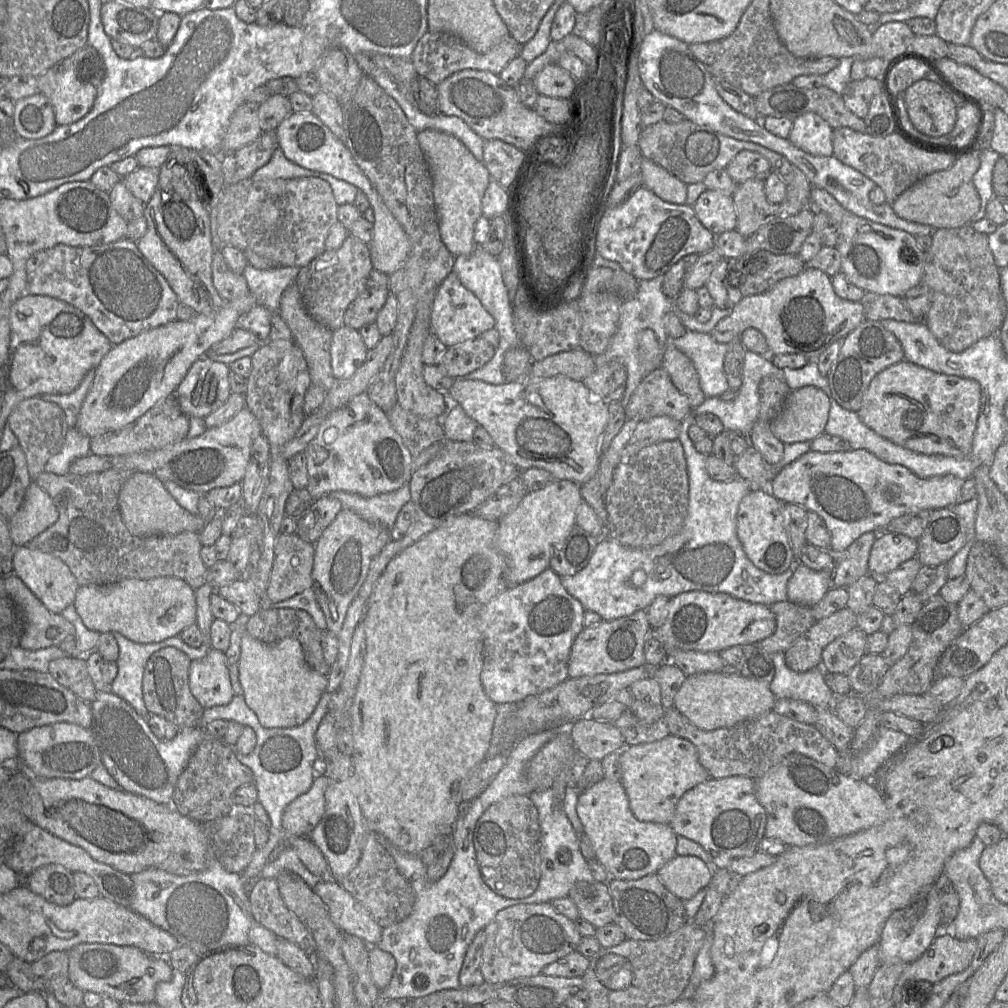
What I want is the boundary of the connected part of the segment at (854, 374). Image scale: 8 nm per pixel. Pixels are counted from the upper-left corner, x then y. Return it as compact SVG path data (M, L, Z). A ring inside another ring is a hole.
M864 320L843 339L838 357L827 374L832 397L842 408L858 412L873 378L903 360L904 351L895 335L879 321Z

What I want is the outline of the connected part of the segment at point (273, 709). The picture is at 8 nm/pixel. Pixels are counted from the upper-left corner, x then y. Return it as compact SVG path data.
M243 630L238 670L242 696L265 728L293 728L303 724L313 713L328 685L326 675L311 670L307 665L301 644L293 637L284 638L277 644L265 644Z

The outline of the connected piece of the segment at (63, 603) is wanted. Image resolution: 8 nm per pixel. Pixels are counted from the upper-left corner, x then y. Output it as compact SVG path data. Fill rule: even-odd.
M28 545L15 546L13 574L19 577L45 607L55 614L61 614L66 607L74 604L77 590L80 587L76 577L60 558L32 549Z

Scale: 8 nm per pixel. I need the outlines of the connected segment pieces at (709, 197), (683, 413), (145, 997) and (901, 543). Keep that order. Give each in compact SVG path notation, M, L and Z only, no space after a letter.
M706 189L692 207L702 225L715 236L736 229L737 216L731 196Z
M662 367L642 379L625 407L627 419L633 420L669 416L682 422L691 410L688 397L674 386Z
M82 943L68 951L69 980L83 991L108 995L118 1002L149 1003L155 1001L156 985L170 981L174 969L167 957L155 956L133 946Z
M885 529L875 539L868 559L869 574L881 579L901 563L916 556L918 540Z

